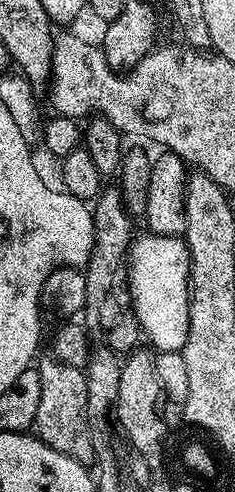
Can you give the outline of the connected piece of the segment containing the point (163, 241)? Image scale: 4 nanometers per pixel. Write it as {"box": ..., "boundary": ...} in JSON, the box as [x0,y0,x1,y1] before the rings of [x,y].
{"box":[128,233,190,351],"boundary":[[[145,233],[133,240],[130,244],[128,252],[128,267],[130,263],[130,299],[134,302],[132,312],[138,319],[138,326],[141,327],[141,334],[147,339],[150,338],[149,346],[158,351],[181,351],[184,341],[188,337],[188,309],[190,308],[190,251],[186,248],[185,238],[177,235],[156,235],[153,233]]]}

